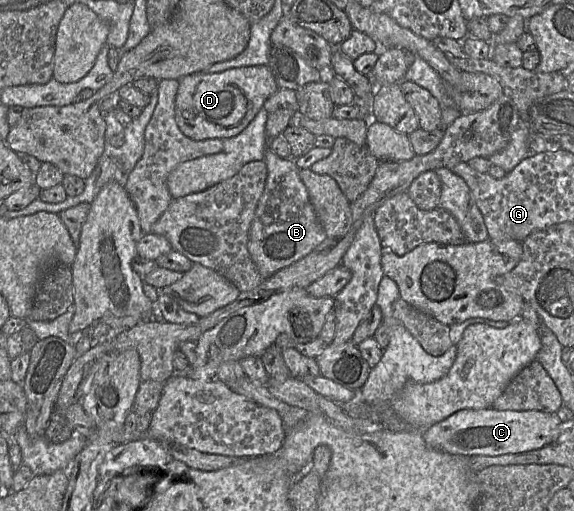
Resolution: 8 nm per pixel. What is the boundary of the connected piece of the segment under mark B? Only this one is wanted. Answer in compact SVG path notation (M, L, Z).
M268 140L268 148L265 152L264 160L267 165L267 180L266 180L266 184L265 184L265 189L263 191L262 196L259 199L259 202L258 202L258 205L257 205L257 208L255 211L255 216L254 216L253 221L250 226L249 237L248 237L248 250L249 250L249 253L250 253L250 256L253 260L253 262L257 266L257 269L258 269L260 275L263 277L263 279L267 279L267 278L271 277L273 274L275 274L277 271L279 271L280 269L291 265L292 263L300 260L301 258L303 258L304 256L309 254L319 244L321 244L324 240L327 239L327 235L326 235L326 233L325 233L325 231L324 231L324 229L323 229L323 227L317 217L317 214L314 210L314 207L312 206L312 204L310 202L307 188L300 178L300 173L299 173L300 169L295 164L294 159L282 158L282 157L278 156L275 152L273 152L269 148L269 140Z

